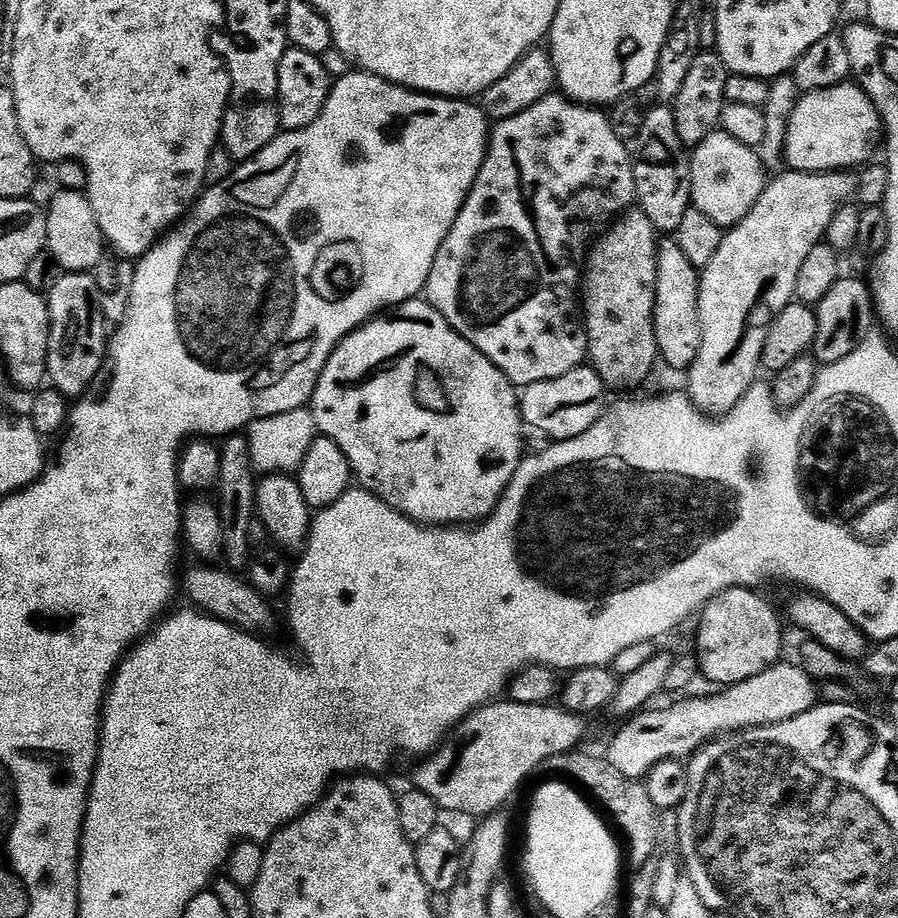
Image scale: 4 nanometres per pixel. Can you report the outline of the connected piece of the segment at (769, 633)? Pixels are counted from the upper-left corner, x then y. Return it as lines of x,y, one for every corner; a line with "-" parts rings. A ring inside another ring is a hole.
731,588
704,605
694,649
703,679
720,684
716,686
737,684
754,678
754,674
762,674
762,670
771,668
781,659
784,632
775,610
760,594
751,588

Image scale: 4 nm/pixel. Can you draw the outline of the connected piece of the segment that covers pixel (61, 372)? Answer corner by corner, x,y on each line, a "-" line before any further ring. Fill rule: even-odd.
65,272
58,278
57,285
47,292
46,299
50,314
47,379
61,395
79,398
96,381
108,354
110,332
102,314
100,287
92,272

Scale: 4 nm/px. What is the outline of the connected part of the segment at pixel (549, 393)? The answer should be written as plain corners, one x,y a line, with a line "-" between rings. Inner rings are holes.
581,366
570,370
570,374
562,374
562,378
550,378
546,382
534,382
527,385
519,393
518,403
523,423
527,427
529,424
534,431
549,436
547,438
549,441
559,442
570,438
578,438
578,434
586,434
586,430
590,430
590,426
594,426
600,421
600,417
606,411
604,395
606,395
606,389
602,378
590,366

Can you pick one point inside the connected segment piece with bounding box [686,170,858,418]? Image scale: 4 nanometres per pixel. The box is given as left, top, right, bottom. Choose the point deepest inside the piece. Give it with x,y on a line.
753,277

